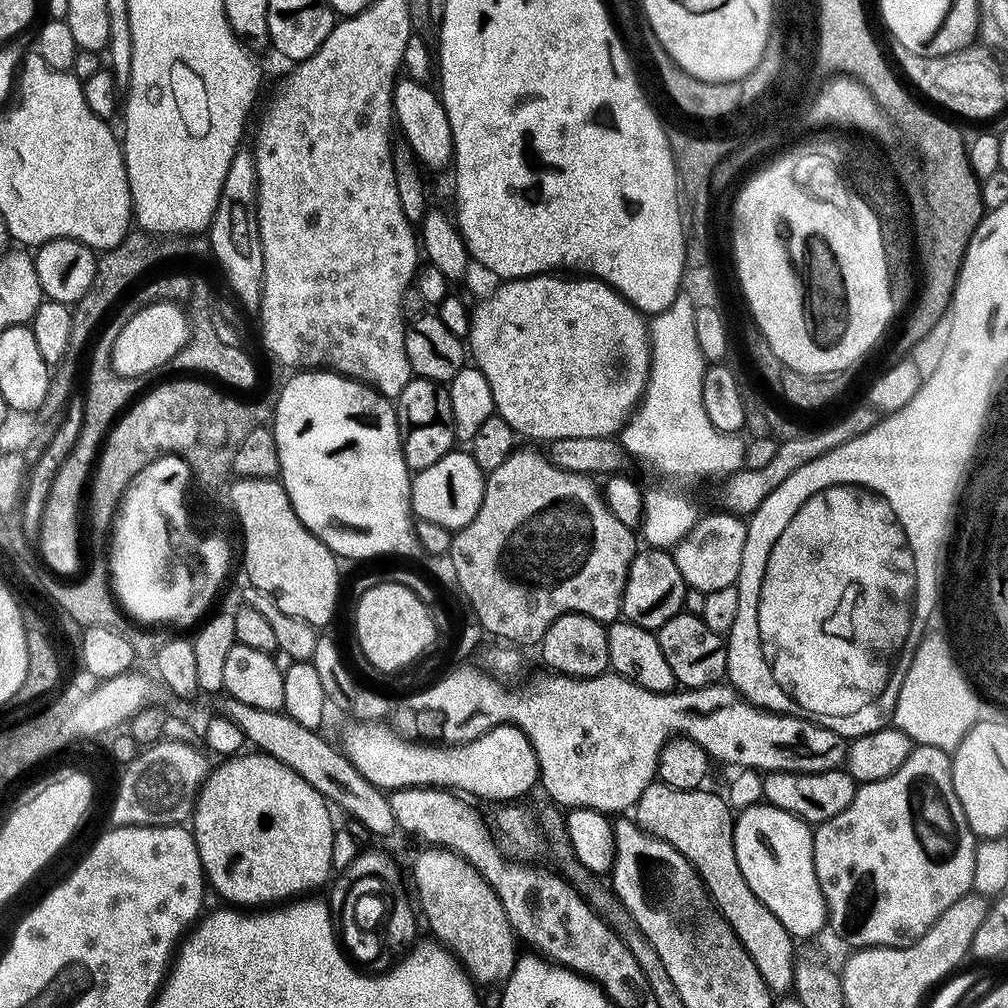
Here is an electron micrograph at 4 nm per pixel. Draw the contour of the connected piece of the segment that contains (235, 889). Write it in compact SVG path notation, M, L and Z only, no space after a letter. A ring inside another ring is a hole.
M252 750L249 756L236 754L221 759L205 777L196 793L190 828L196 838L198 858L204 867L205 881L228 906L256 910L261 906L279 906L329 883L333 875L332 851L336 828L327 800L310 782L306 782L290 766L267 753Z

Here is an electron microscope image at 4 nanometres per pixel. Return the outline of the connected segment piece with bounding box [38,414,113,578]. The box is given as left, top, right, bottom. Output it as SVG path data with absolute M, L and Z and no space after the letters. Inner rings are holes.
M90 414L90 418L82 418L79 425L80 433L77 434L72 449L65 454L60 469L53 474L52 481L48 484L48 493L44 496L44 509L40 512L38 556L41 556L45 566L50 571L57 572L55 575L60 578L72 578L81 571L80 524L82 528L82 505L86 500L86 477L95 469L100 449L104 447L104 441L107 440L108 433L112 431L113 424L96 422L96 414Z

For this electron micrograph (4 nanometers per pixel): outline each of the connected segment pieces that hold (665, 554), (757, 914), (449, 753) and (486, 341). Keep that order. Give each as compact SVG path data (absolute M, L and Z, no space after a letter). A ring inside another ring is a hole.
M646 546L637 551L628 567L621 613L632 624L656 631L665 625L670 618L683 611L687 591L687 584L678 570L677 564L675 564L673 553L667 549Z
M653 782L650 786L646 786L646 790L642 790L634 809L634 819L643 832L670 842L670 846L674 846L674 850L681 852L691 862L706 892L708 888L713 902L716 903L713 904L715 911L719 912L731 926L732 933L740 940L740 945L744 947L746 954L750 954L754 966L758 966L758 974L762 974L766 986L773 994L787 993L792 987L796 969L794 955L792 956L794 937L788 933L786 926L782 926L782 922L778 922L778 918L774 918L774 914L770 914L770 910L766 910L766 906L762 906L758 894L754 894L754 890L750 890L750 886L742 874L742 869L738 866L738 858L734 855L733 809L721 793L719 796L716 792L708 791L704 788L678 790L669 784Z
M364 722L352 723L356 724L350 725L344 732L342 751L344 755L348 757L348 761L351 762L375 788L381 790L431 786L445 790L459 790L461 793L469 792L469 794L464 794L467 794L469 797L481 796L484 800L516 802L521 799L519 796L526 795L532 787L535 789L540 778L540 767L538 766L538 758L534 754L534 746L530 746L526 734L522 734L522 730L518 730L512 724L498 724L495 728L491 728L486 734L482 734L462 746L437 746L432 742L428 742L428 745L412 744L416 742L405 738L401 733L396 731L395 727L389 726L387 723L385 723L386 725L360 724ZM396 748L401 748L402 751L409 752L409 754L412 755L408 760L409 766L412 767L412 777L403 776L403 774L396 769L400 764L400 756L396 753Z
M541 274L523 278L508 278L497 283L491 292L483 297L477 308L471 309L472 325L466 337L470 349L470 360L490 382L490 394L494 394L495 415L510 422L517 437L529 436L532 440L551 442L558 438L602 438L615 437L620 429L632 418L641 400L644 399L644 387L648 385L648 371L652 368L652 342L650 324L645 313L639 312L628 299L618 294L604 280L595 278L572 278L563 280L560 274Z

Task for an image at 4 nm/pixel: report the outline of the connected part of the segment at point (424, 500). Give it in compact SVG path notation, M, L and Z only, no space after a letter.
M453 450L448 452L434 466L426 466L426 470L412 476L412 511L416 520L434 522L449 530L465 528L478 514L478 506L482 506L485 473L480 471L478 462L474 462L471 451Z

